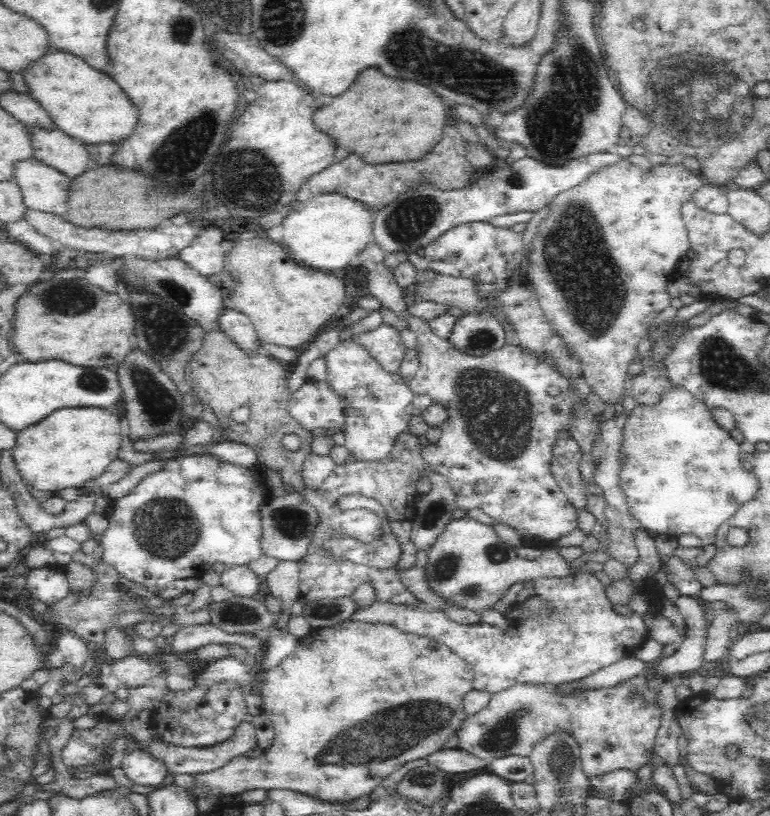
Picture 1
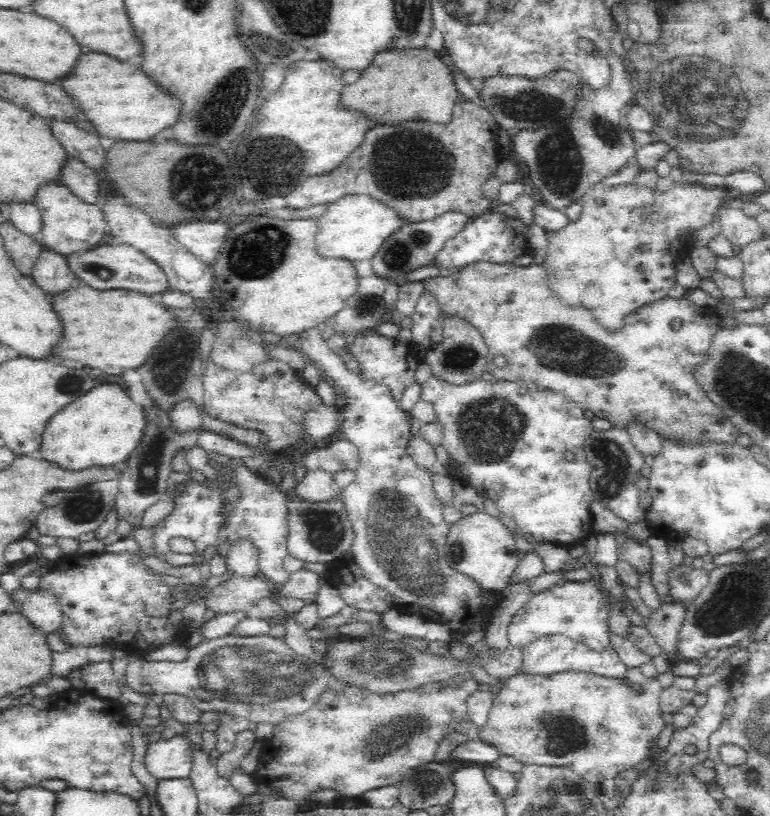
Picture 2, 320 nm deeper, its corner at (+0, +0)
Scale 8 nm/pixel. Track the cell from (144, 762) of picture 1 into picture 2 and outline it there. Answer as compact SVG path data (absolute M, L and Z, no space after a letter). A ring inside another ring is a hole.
M181 734L148 744L144 766L157 780L183 779L191 767L188 749L190 740Z

